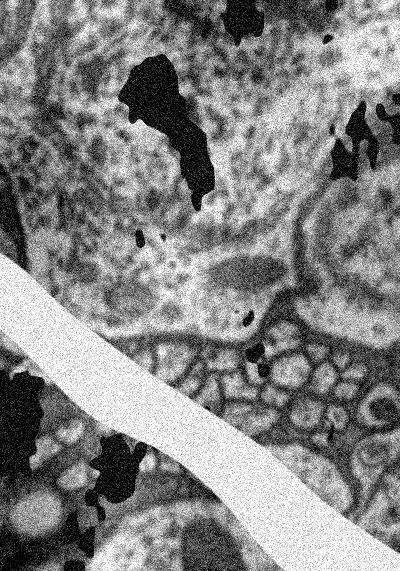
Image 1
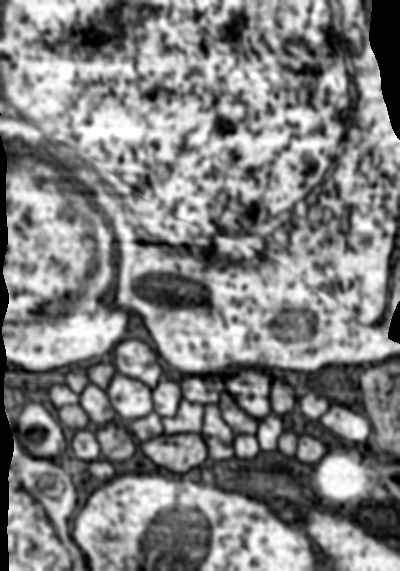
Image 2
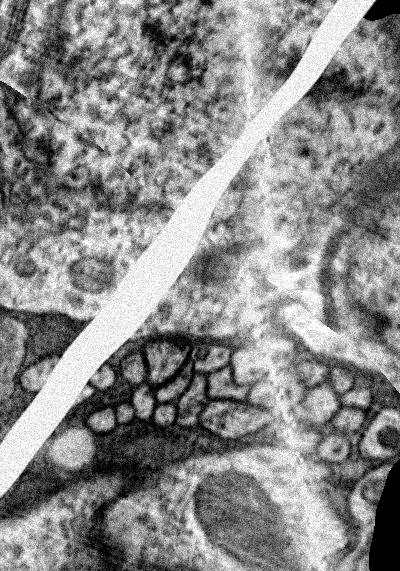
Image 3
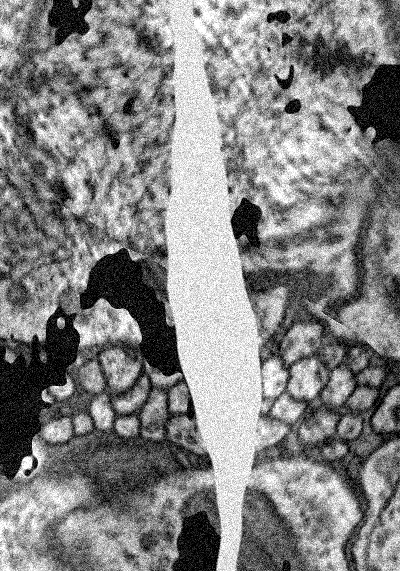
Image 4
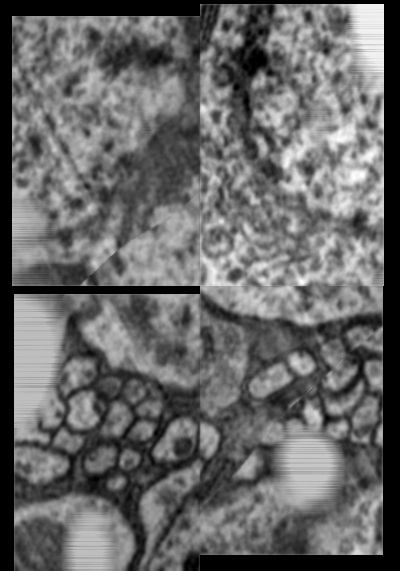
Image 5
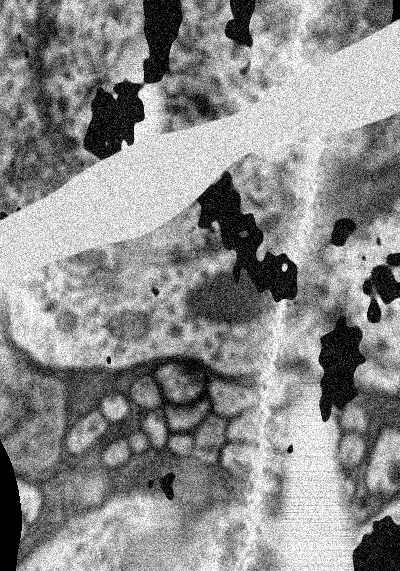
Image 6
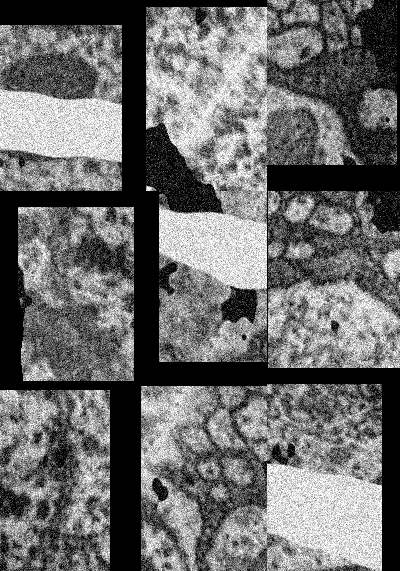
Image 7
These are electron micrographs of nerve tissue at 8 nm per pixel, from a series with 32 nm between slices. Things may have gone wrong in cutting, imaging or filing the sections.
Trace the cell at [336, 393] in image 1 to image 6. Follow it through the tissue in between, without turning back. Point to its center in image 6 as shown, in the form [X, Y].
[352, 448]

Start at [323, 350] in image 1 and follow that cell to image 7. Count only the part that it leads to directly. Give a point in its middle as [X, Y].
[232, 397]

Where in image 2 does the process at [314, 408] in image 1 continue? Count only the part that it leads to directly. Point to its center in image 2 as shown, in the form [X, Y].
[117, 444]

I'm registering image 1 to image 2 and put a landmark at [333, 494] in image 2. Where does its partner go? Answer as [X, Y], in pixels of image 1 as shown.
[44, 530]

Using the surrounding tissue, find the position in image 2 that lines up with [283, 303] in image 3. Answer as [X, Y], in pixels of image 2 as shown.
[127, 309]

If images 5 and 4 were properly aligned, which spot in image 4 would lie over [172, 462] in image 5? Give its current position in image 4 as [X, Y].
[392, 431]

